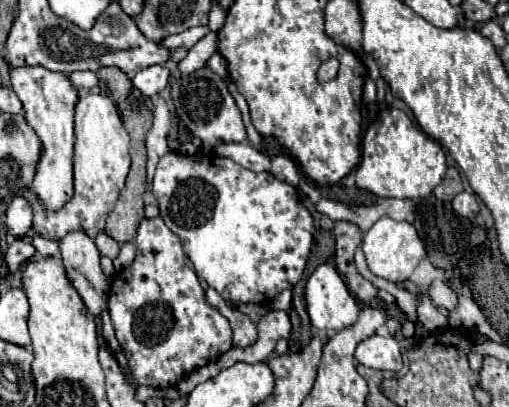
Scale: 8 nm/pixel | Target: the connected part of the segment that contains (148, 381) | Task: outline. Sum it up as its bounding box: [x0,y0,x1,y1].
[108,216,232,390]

